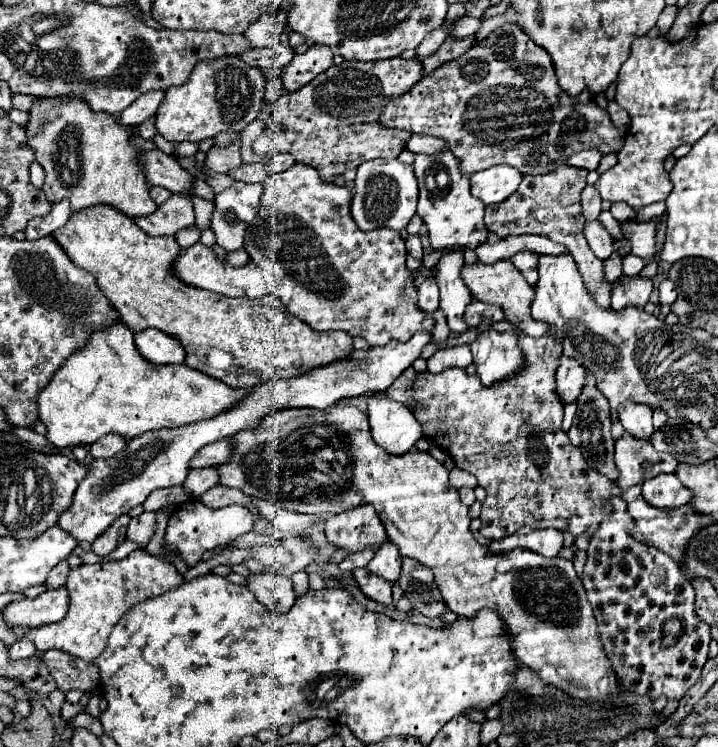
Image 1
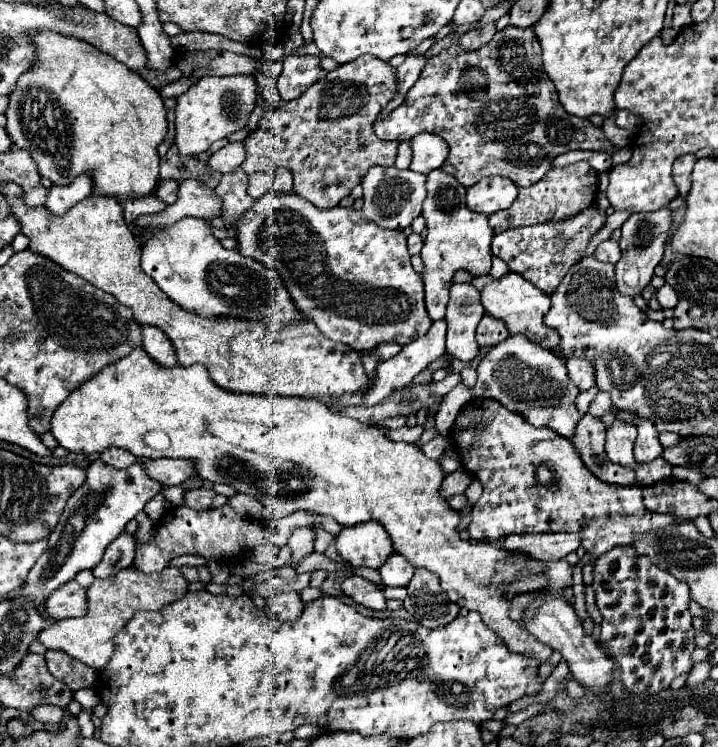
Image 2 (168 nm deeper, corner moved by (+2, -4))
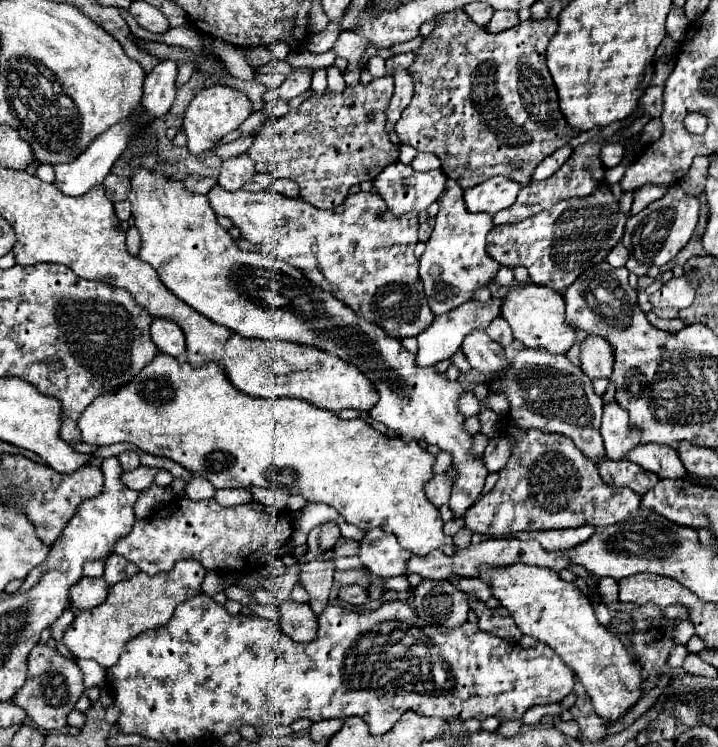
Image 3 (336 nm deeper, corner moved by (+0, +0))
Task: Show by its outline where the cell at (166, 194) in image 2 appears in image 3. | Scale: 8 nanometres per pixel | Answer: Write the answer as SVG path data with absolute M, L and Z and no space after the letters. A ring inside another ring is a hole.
M191 174L185 180L185 186L195 192L195 194L207 194L209 188L217 186L217 178L209 178L209 176L199 176L199 174Z

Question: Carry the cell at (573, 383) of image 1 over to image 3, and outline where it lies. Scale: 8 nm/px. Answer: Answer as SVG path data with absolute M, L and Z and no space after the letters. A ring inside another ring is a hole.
M589 336L581 346L581 370L589 378L609 378L613 372L613 350L603 336Z

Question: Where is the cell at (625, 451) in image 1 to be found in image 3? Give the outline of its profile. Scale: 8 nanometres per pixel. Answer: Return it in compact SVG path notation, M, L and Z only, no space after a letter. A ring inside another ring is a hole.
M613 400L603 406L603 422L601 422L601 436L607 448L607 456L611 460L619 460L639 444L641 432L629 426L629 416L619 404Z

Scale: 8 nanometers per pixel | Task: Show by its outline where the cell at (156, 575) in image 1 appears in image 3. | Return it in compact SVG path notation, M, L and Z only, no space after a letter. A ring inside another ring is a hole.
M181 560L171 572L161 572L157 576L139 572L131 580L111 586L109 596L101 606L79 612L75 622L65 632L63 644L73 652L75 658L95 660L103 668L111 668L119 660L119 652L125 642L141 632L165 626L181 602L201 594L201 582L205 574L207 570L197 560Z

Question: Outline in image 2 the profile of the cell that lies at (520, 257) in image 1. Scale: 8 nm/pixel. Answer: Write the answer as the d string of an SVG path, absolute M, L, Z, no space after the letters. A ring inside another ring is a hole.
M589 206L581 214L573 216L571 220L565 220L561 224L537 224L537 226L523 226L523 228L513 228L497 234L493 238L491 250L495 256L507 262L507 266L521 274L525 280L535 284L539 290L545 294L551 294L567 270L581 260L581 254L589 242L589 238L603 226L605 216L599 214L597 206Z

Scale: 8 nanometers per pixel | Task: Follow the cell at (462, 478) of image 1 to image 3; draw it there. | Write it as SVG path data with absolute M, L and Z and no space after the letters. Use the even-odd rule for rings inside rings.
M453 472L435 474L435 476L429 480L429 484L425 484L425 496L429 498L431 504L435 504L437 508L441 508L443 504L449 502L451 484L453 484Z

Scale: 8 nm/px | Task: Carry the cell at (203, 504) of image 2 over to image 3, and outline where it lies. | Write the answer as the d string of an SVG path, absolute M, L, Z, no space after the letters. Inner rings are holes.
M241 488L241 490L217 490L215 500L221 506L239 506L239 504L251 502L253 496L251 496L251 492L247 488Z

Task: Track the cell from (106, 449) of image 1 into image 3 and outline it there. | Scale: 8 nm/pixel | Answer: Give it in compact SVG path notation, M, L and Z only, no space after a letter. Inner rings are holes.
M131 450L131 452L123 452L121 456L119 456L119 460L121 460L121 466L123 466L123 470L127 472L127 470L135 470L135 468L139 468L139 452L135 452L135 450Z

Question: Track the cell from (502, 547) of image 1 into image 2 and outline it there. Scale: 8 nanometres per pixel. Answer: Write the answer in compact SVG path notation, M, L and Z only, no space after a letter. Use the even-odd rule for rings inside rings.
M511 534L505 538L503 546L505 550L523 550L525 554L549 562L549 560L561 560L569 552L575 552L579 548L581 540L579 534Z

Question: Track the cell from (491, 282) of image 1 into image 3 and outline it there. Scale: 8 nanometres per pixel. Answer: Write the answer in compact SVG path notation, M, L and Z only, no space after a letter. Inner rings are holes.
M527 284L523 288L513 288L503 302L501 316L509 322L515 340L527 348L543 348L551 354L565 354L575 344L575 328L565 324L565 302L563 296L547 286Z

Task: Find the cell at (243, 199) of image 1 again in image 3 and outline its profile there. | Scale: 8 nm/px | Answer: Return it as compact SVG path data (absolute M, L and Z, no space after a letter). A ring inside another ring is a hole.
M247 154L233 156L229 160L223 160L221 174L219 174L219 186L229 192L235 192L253 176L255 176L253 160Z

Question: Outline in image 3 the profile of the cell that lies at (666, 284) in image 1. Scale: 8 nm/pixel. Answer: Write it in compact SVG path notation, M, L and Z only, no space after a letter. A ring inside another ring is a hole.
M671 278L649 296L649 302L657 308L685 308L693 304L693 298L695 288L685 278Z

